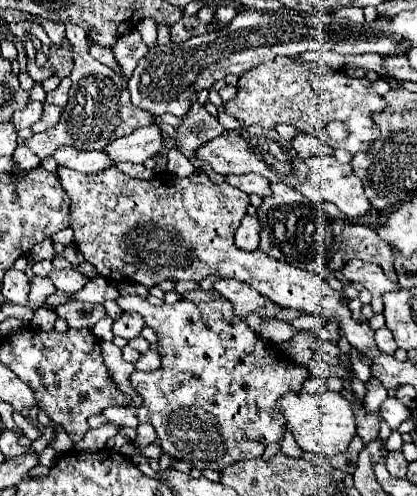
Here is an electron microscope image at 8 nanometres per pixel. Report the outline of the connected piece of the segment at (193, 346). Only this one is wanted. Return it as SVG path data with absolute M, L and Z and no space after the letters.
M138 294L120 296L116 304L124 312L138 312L144 322L158 334L158 346L162 356L162 368L156 372L134 372L130 382L134 390L144 398L144 408L111 406L102 412L116 426L138 428L142 422L150 422L156 432L156 444L176 460L188 460L198 470L212 468L224 470L228 464L248 458L260 458L264 448L284 438L284 418L276 412L276 402L286 392L300 392L304 380L310 376L306 366L294 360L284 360L282 352L268 352L266 344L254 336L244 320L232 316L232 304L222 298L194 304L190 300L178 300L174 304L152 306Z

